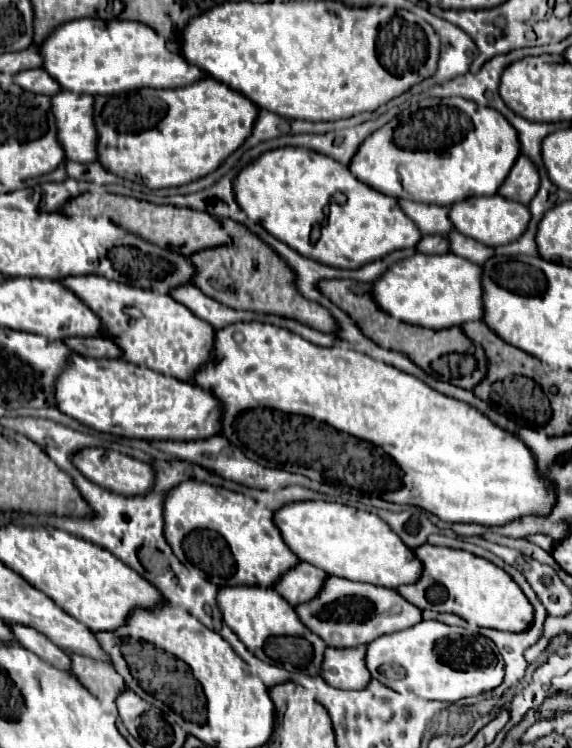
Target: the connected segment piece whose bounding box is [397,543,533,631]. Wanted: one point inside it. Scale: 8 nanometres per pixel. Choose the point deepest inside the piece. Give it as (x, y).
(452, 581)

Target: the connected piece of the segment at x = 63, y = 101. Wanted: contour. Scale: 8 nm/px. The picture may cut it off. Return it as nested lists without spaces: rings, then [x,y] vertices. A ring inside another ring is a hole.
[[[59,91],[51,97],[51,109],[57,125],[57,141],[65,151],[65,159],[81,163],[95,161],[93,97]]]

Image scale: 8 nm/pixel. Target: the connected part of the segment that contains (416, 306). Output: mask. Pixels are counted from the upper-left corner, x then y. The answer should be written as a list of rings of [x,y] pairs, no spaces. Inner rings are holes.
[[[415,253],[413,257],[401,259],[395,265],[391,265],[373,283],[373,299],[391,317],[427,329],[445,329],[453,325],[463,325],[467,321],[477,321],[483,315],[481,267],[453,253]]]

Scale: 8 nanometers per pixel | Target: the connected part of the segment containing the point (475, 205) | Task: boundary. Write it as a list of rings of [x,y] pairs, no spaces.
[[[501,195],[491,197],[471,197],[469,201],[459,201],[457,205],[449,207],[449,219],[453,227],[463,233],[465,237],[471,237],[487,247],[499,247],[515,241],[527,227],[529,221],[529,209],[521,203],[507,201]]]

